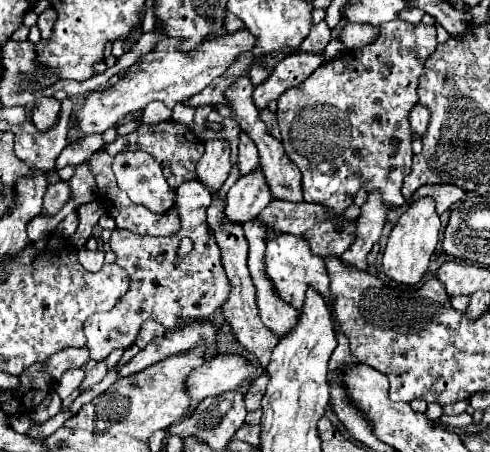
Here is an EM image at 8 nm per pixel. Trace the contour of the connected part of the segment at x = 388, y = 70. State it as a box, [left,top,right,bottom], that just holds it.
[276,20,438,216]

